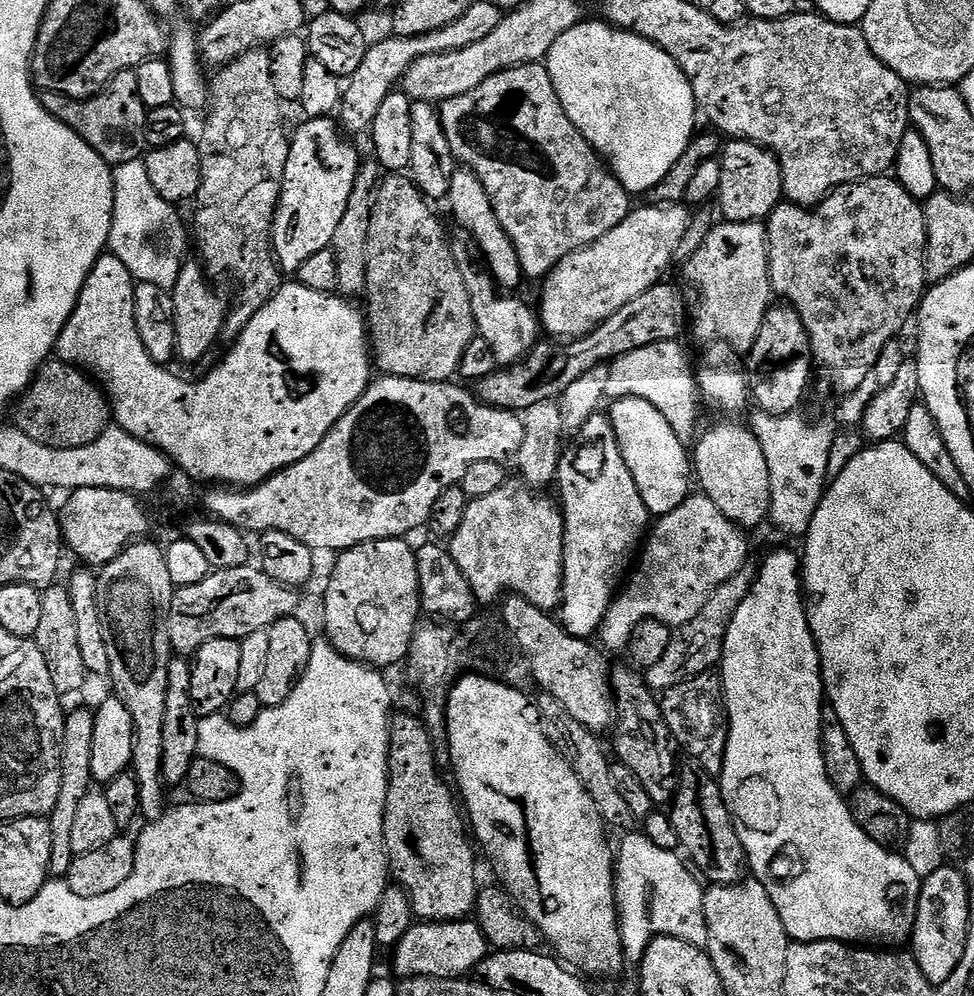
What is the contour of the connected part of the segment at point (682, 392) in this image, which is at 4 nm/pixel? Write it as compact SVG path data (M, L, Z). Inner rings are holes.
M680 340L654 342L654 346L642 346L639 350L630 350L630 354L622 354L622 358L612 361L608 368L606 390L609 401L642 398L642 402L650 402L654 410L662 410L666 422L670 422L670 430L678 434L678 442L688 446L697 439L701 427L702 401L697 373L688 365L688 352L682 345Z

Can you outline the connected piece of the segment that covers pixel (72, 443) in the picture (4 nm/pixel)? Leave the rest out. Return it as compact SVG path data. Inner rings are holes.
M59 358L44 361L27 392L14 404L15 427L22 434L58 450L90 446L113 423L112 409L104 389L87 372Z

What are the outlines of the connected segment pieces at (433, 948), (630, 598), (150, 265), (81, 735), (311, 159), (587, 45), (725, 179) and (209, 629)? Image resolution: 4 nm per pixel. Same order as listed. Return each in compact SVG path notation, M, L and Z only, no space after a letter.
M465 918L447 924L416 922L391 949L392 964L400 978L421 976L439 980L458 980L475 973L480 963L490 955L488 939L475 919Z
M689 494L678 510L670 510L670 514L651 525L650 535L643 541L642 551L627 577L628 585L617 591L600 623L599 643L609 653L623 653L638 622L657 620L673 630L690 622L706 606L714 590L749 563L748 540L744 536L745 529L730 522L708 496Z
M143 159L117 165L113 169L112 181L114 214L108 235L109 253L116 256L124 267L130 270L133 281L158 286L159 289L171 292L177 284L181 257L160 254L155 250L152 241L175 224L177 209L166 202L151 185L150 174L146 171Z
M76 708L64 717L64 737L60 747L60 789L58 802L54 802L52 815L47 817L50 826L50 866L48 875L52 878L67 877L72 865L72 836L74 821L76 821L78 806L82 798L93 787L92 771L90 770L91 747L94 743L95 711L89 708Z
M318 116L303 122L305 124L290 136L282 194L272 223L272 254L276 257L276 265L284 274L294 274L300 269L302 262L307 262L313 254L318 254L318 250L332 247L334 229L338 222L342 222L342 214L346 214L350 194L354 194L354 178L362 163L362 156L344 141L345 133L335 119Z
M600 18L587 20L566 30L566 34L550 46L546 57L550 82L554 82L554 90L558 90L558 102L562 102L566 118L574 122L582 138L590 142L623 188L630 194L647 194L662 182L662 178L666 178L674 162L682 158L682 150L686 150L697 131L698 109L694 90L678 62L674 62L674 58L654 42L642 38L637 32L613 28Z
M729 139L718 157L722 182L718 193L718 212L727 223L764 222L781 204L784 195L782 170L778 158L769 148L749 140Z
M247 566L213 570L206 579L194 586L175 589L168 611L168 629L173 653L188 658L206 642L218 638L244 640L250 634L262 632L274 622L293 615L300 600L297 589L274 582L265 572Z

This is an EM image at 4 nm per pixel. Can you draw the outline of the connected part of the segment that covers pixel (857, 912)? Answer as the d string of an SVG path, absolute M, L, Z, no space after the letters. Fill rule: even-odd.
M772 552L764 560L760 572L753 579L752 588L746 594L746 598L742 602L742 606L738 606L738 610L734 614L734 618L730 622L730 626L726 630L726 638L724 639L724 658L722 661L722 683L724 685L724 702L728 713L728 741L726 742L726 754L724 755L724 769L720 771L718 783L722 790L722 798L726 802L726 810L732 815L734 826L738 830L738 838L744 847L744 855L746 857L747 867L750 869L751 875L766 890L766 894L770 898L770 902L774 902L774 906L778 910L778 914L782 918L782 926L788 931L789 937L796 942L807 942L810 940L838 940L847 942L853 946L859 945L860 940L873 940L876 946L904 946L911 941L912 931L914 930L914 922L916 921L916 911L918 910L918 902L920 901L921 879L918 874L914 874L914 869L910 867L910 862L906 862L903 855L899 851L889 850L878 846L878 842L874 842L874 838L870 838L866 834L866 830L862 830L862 826L858 826L858 822L852 816L852 810L849 801L841 796L838 790L834 790L834 786L830 782L830 778L824 769L824 755L822 754L822 742L820 741L820 733L824 727L824 710L826 707L826 697L824 694L824 679L820 676L820 655L816 649L814 642L814 634L808 625L808 614L806 611L806 600L802 595L802 560L799 555L796 556L792 552Z

